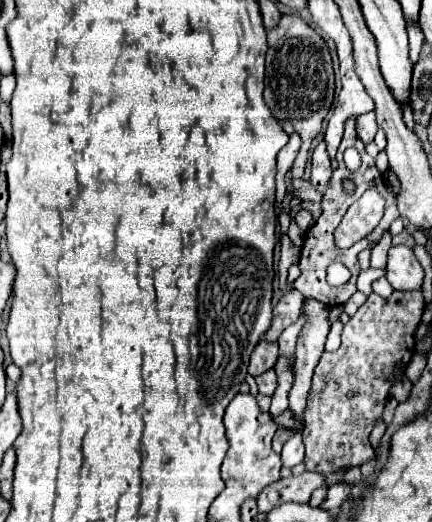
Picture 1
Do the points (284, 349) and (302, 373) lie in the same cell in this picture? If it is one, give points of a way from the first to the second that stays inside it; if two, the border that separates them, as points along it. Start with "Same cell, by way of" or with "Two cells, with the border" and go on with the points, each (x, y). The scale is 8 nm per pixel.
Two cells, with the border (293, 365), (295, 360), (294, 350), (298, 336), (308, 321), (306, 316), (303, 315)

